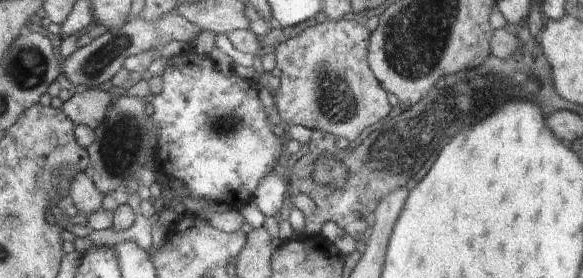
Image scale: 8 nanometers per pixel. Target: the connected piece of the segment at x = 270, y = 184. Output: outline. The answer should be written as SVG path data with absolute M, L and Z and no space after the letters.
M270 173L262 178L254 190L252 199L265 216L277 216L287 194L285 180L278 173Z

